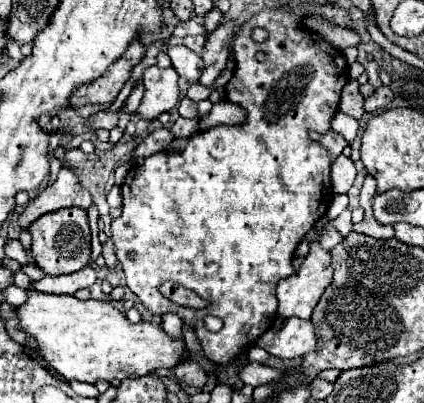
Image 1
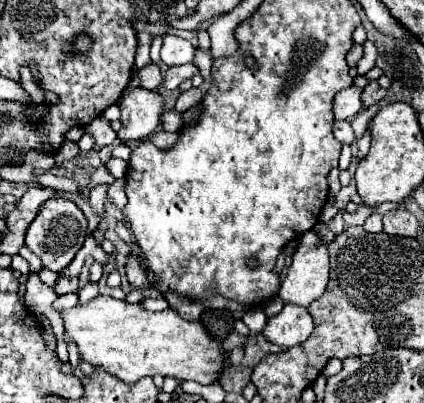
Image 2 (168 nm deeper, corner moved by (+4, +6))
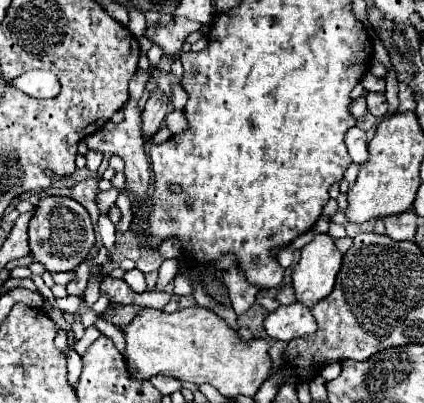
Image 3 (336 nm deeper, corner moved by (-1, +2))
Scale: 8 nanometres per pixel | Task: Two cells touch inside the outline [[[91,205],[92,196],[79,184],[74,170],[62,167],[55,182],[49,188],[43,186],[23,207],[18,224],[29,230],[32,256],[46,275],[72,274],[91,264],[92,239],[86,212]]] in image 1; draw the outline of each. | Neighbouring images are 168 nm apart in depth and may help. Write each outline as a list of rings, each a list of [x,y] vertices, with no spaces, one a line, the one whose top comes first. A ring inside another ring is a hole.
[[[62,167],[55,182],[49,188],[43,186],[39,194],[23,207],[18,224],[21,229],[28,230],[31,223],[44,214],[70,207],[86,211],[91,205],[92,196],[79,184],[74,170]]]
[[[79,207],[61,208],[37,218],[28,230],[32,239],[32,256],[36,260],[36,266],[46,275],[72,274],[91,264],[92,239],[85,210]]]

